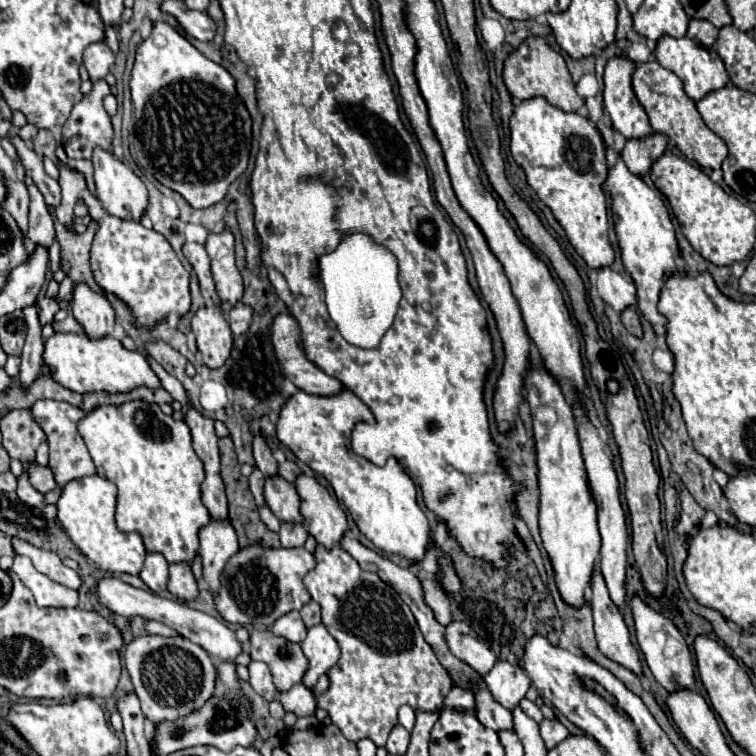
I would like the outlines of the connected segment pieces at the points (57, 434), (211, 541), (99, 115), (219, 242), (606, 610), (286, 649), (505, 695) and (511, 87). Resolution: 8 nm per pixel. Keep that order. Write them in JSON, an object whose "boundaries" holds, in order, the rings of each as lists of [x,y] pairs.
{"boundaries":[[[[36,400],[36,404],[32,404],[30,412],[32,412],[32,418],[36,420],[36,424],[44,430],[44,434],[48,438],[48,444],[50,444],[48,468],[50,468],[58,488],[64,488],[70,480],[96,474],[96,466],[94,466],[90,454],[88,454],[88,448],[86,448],[86,444],[78,432],[78,422],[86,416],[84,410],[80,410],[68,402]]],[[[210,520],[208,526],[200,530],[200,556],[204,566],[204,580],[210,586],[210,592],[220,590],[220,576],[230,556],[238,552],[238,538],[228,520],[216,522]]],[[[96,80],[94,88],[90,94],[86,94],[74,108],[66,124],[62,126],[62,140],[64,140],[64,150],[68,158],[92,158],[92,150],[96,146],[104,150],[112,150],[112,138],[114,138],[114,128],[110,122],[110,116],[106,114],[102,100],[104,96],[110,94],[110,86],[104,80]]],[[[222,230],[220,234],[210,234],[206,240],[206,252],[212,260],[212,276],[214,276],[216,292],[220,298],[220,308],[226,316],[230,308],[242,298],[242,292],[244,292],[242,276],[234,264],[232,232]]],[[[598,562],[592,574],[592,596],[590,596],[590,606],[594,612],[594,628],[596,628],[596,638],[598,638],[598,648],[604,656],[610,660],[630,668],[636,674],[642,674],[638,652],[630,642],[630,632],[624,624],[624,618],[618,610],[618,606],[612,602],[608,596],[602,572],[598,570]]],[[[270,630],[250,632],[250,656],[270,666],[278,690],[288,690],[298,684],[308,668],[308,660],[300,644],[288,642]]],[[[496,662],[496,666],[484,676],[484,682],[492,698],[508,710],[520,704],[530,686],[528,674],[510,662]]],[[[542,38],[526,40],[512,56],[508,56],[504,64],[504,82],[508,86],[508,92],[518,100],[530,100],[542,96],[552,106],[564,112],[578,112],[584,106],[584,100],[574,90],[574,82],[566,68],[564,58],[558,52],[554,52]]]]}

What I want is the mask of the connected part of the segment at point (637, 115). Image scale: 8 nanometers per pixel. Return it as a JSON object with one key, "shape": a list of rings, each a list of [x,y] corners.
{"shape":[[[624,56],[610,58],[604,72],[604,108],[610,114],[614,130],[626,140],[648,138],[654,134],[644,108],[632,90],[634,62]]]}

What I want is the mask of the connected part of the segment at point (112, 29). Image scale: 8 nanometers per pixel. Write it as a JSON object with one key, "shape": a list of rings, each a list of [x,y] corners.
{"shape":[[[114,24],[104,26],[104,42],[108,44],[108,48],[112,48],[114,54],[118,54],[118,50],[120,50],[120,38],[118,38],[118,28]]]}

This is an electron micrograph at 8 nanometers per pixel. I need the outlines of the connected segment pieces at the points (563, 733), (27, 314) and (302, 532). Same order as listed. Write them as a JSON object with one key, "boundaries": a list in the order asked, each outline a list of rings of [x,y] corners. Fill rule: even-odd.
{"boundaries":[[[[542,720],[542,724],[540,724],[540,736],[542,736],[548,750],[552,750],[562,740],[566,740],[568,734],[570,732],[558,720]]],[[[28,306],[22,310],[26,324],[28,324],[28,338],[22,350],[22,364],[20,364],[20,374],[18,380],[20,384],[32,384],[32,380],[36,380],[36,376],[40,374],[40,366],[42,366],[42,354],[44,354],[44,342],[40,338],[40,322],[38,322],[38,314],[36,314],[36,306]]],[[[282,524],[280,528],[280,542],[284,548],[298,548],[304,546],[308,538],[308,530],[304,528],[304,524]]]]}

